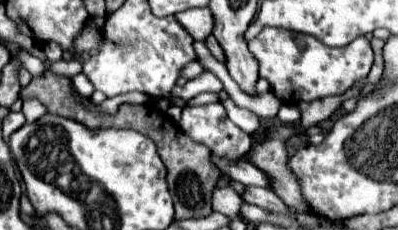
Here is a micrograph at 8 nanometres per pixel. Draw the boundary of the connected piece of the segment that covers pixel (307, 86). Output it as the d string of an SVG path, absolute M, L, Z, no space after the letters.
M263 28L261 34L257 34L253 40L247 42L249 52L259 62L259 78L265 78L271 86L271 92L281 98L285 104L299 104L299 102L313 102L325 96L339 96L345 94L359 78L365 78L373 64L373 50L365 36L353 40L349 46L343 48L329 48L323 42L317 42L313 36L297 34L283 28Z

